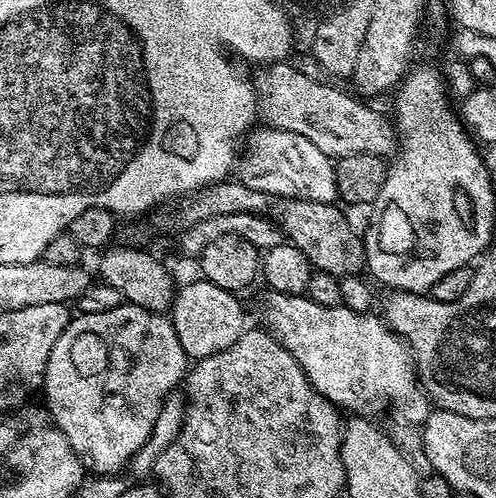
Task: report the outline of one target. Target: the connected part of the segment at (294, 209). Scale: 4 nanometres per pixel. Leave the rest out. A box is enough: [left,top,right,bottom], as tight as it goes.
[272,199,366,275]

